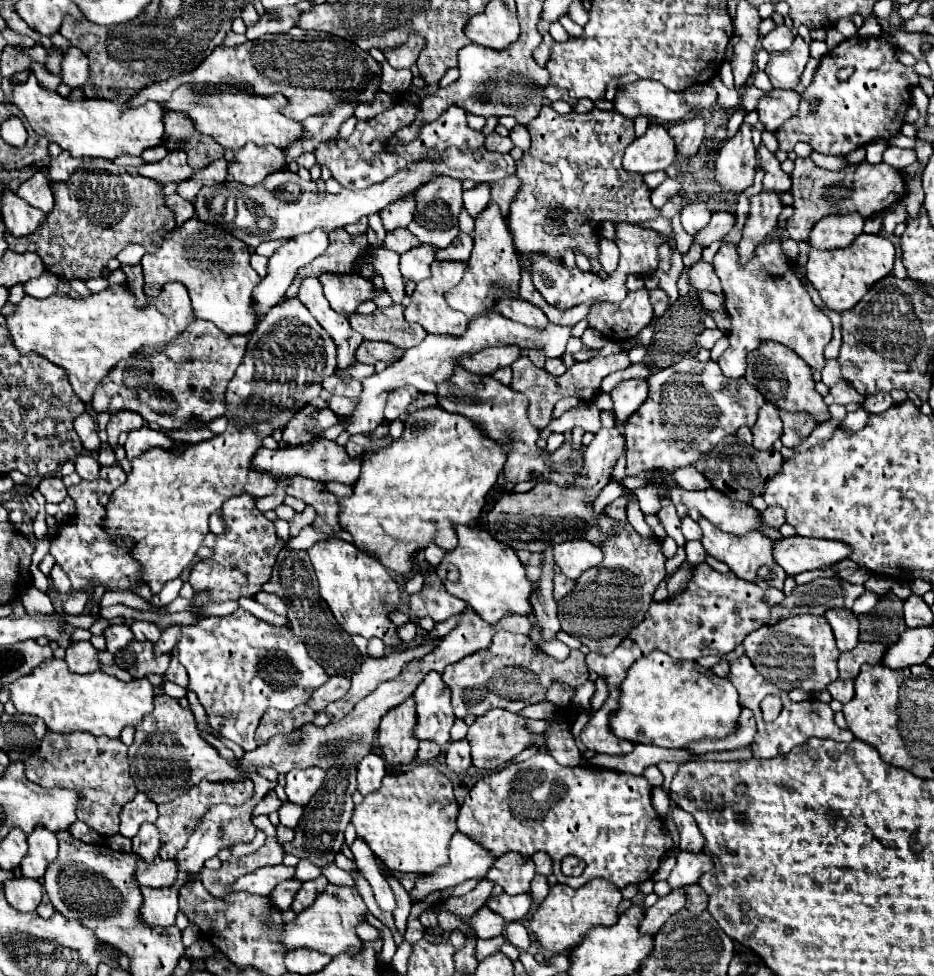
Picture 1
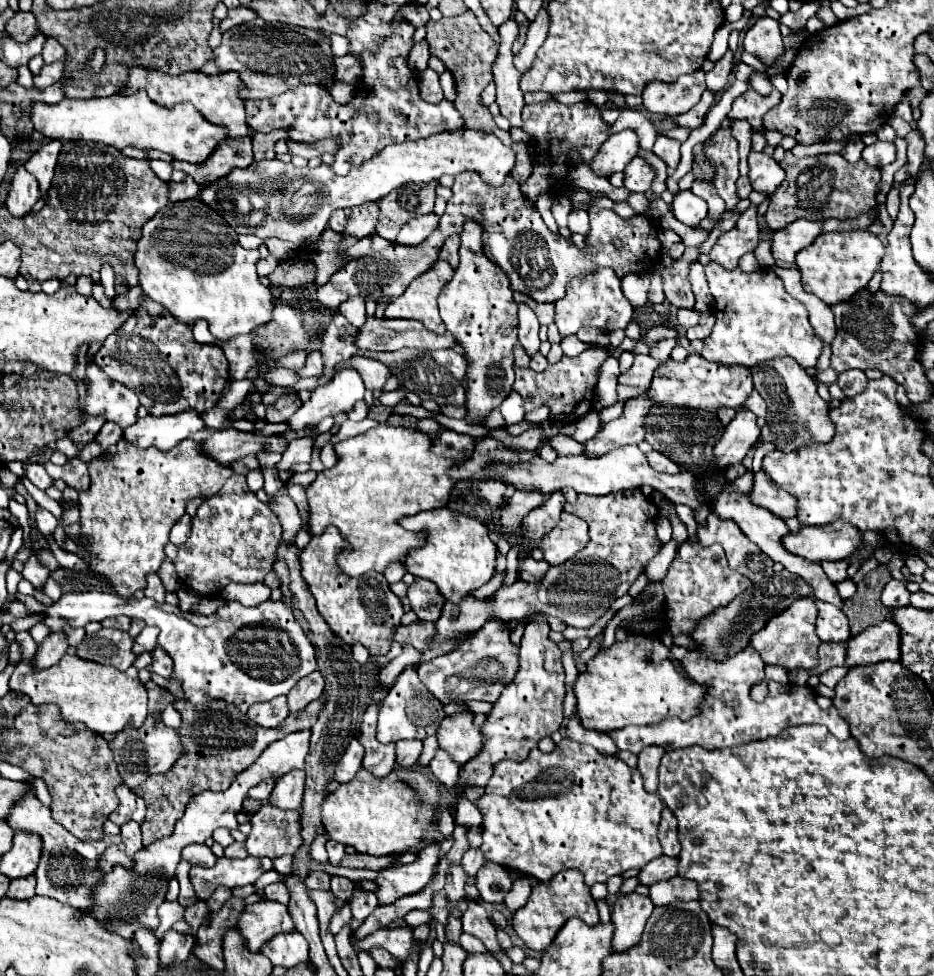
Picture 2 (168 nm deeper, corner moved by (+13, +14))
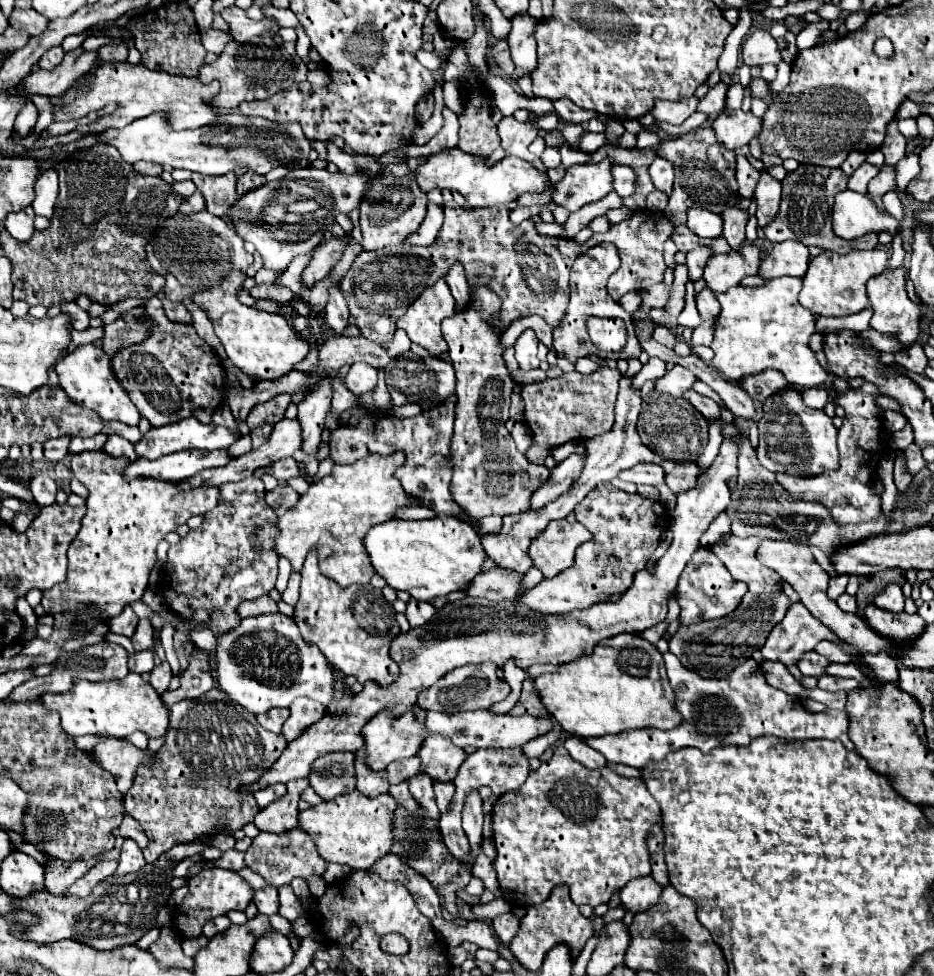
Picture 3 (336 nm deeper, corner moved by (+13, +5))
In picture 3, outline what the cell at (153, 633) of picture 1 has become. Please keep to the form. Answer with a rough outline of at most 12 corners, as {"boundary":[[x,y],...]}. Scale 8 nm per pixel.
{"boundary":[[147,619],[139,621],[131,641],[135,651],[153,647],[153,629]]}

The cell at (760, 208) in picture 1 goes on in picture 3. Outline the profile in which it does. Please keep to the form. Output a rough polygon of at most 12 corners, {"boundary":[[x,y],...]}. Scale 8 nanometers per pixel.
{"boundary":[[759,249],[713,255],[703,279],[709,291],[725,293],[743,277],[757,275]]}

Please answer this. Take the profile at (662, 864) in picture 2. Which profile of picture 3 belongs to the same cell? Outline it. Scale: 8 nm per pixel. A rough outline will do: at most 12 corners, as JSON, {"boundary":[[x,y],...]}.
{"boundary":[[651,879],[629,881],[619,903],[641,913],[659,901],[661,887]]}

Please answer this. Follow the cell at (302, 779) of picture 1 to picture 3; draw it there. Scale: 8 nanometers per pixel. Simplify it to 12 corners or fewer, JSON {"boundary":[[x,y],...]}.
{"boundary":[[307,779],[287,783],[287,795],[261,809],[259,831],[297,827],[297,803]]}

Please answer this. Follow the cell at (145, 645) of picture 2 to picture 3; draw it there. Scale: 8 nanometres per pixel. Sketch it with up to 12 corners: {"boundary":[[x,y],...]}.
{"boundary":[[153,649],[133,653],[129,671],[149,673],[153,669]]}

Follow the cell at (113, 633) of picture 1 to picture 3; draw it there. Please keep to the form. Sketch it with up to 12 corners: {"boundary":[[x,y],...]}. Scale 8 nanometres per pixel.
{"boundary":[[131,607],[113,619],[109,627],[113,633],[131,637],[139,617]]}

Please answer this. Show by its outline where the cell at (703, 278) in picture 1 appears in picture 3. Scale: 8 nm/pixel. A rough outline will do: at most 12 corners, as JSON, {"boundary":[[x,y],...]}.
{"boundary":[[707,289],[697,295],[697,309],[705,321],[715,321],[719,303]]}

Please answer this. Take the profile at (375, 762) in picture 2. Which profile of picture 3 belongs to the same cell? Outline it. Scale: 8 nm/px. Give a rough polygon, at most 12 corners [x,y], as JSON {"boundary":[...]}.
{"boundary":[[355,753],[357,791],[365,797],[387,793],[385,771],[369,771],[363,753]]}

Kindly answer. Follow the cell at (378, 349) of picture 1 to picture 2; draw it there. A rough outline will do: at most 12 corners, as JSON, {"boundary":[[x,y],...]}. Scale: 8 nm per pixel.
{"boundary":[[337,312],[323,334],[323,380],[357,352],[357,328]]}

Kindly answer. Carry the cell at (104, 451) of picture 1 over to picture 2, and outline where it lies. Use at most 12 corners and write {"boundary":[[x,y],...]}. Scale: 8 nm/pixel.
{"boundary":[[105,422],[95,442],[103,448],[117,444],[123,430],[113,422]]}

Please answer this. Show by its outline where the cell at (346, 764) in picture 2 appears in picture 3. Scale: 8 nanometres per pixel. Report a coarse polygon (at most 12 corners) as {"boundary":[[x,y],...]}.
{"boundary":[[355,755],[313,763],[309,783],[323,801],[355,789]]}

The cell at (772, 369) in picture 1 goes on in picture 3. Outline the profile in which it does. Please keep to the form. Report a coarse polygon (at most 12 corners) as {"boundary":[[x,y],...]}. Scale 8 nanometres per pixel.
{"boundary":[[785,389],[763,403],[757,457],[773,473],[839,467],[825,411]]}

